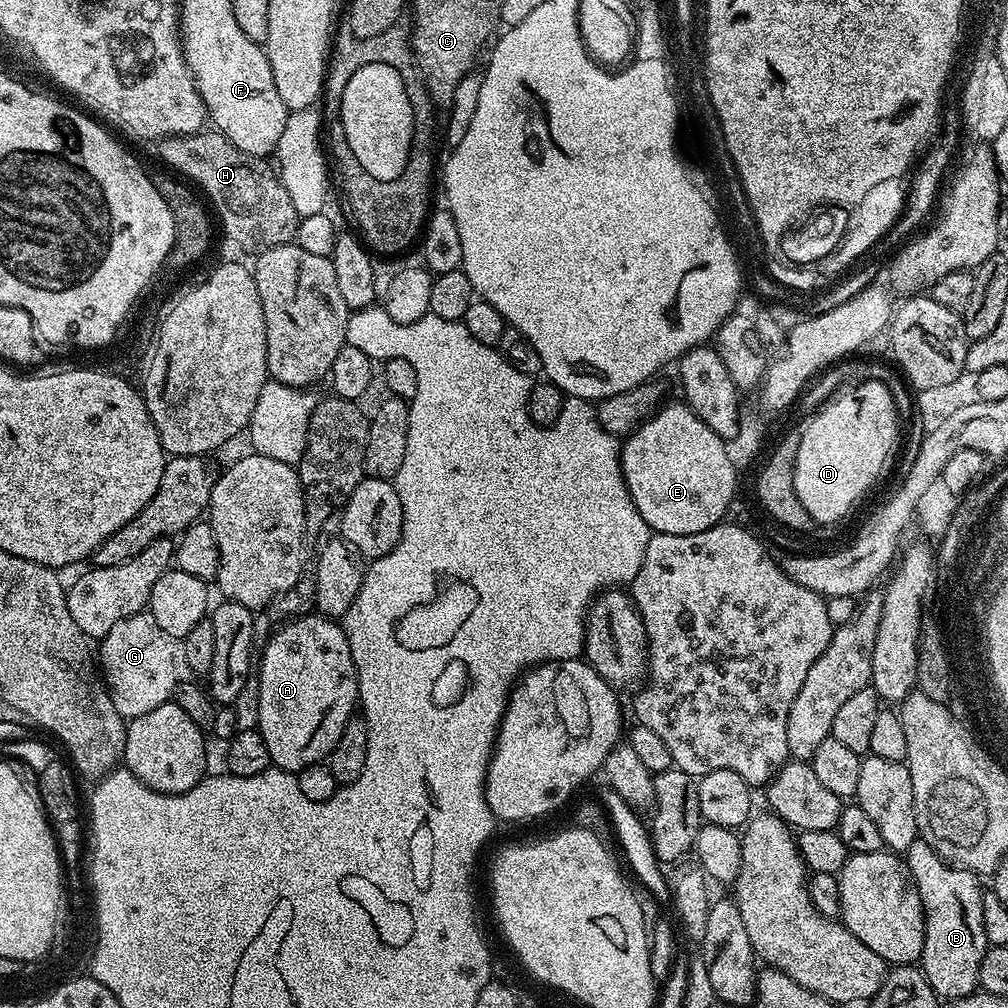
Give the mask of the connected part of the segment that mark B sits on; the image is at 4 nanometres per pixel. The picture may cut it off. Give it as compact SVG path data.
M919 838L908 848L906 863L924 911L924 945L919 967L924 969L924 977L941 1001L970 996L977 991L982 958L990 947L982 926L985 889L980 888L981 877L947 864L927 842Z

